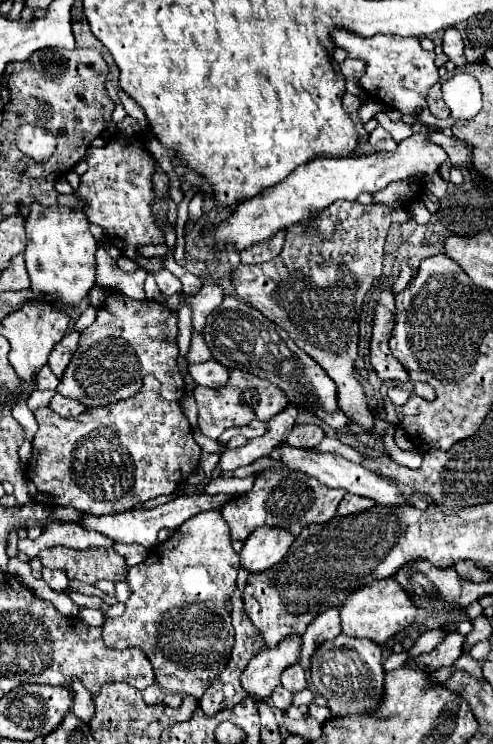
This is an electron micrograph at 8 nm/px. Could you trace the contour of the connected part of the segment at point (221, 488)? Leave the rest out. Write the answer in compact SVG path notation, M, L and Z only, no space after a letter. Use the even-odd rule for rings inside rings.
M250 474L250 476L246 476L246 478L218 476L218 478L214 478L214 480L210 480L210 482L206 484L204 492L212 492L212 494L224 492L224 494L230 494L230 496L240 496L240 494L246 494L248 490L252 490L254 480L256 480L254 474Z

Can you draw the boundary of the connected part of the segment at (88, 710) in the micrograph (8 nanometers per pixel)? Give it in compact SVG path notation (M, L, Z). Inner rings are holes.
M78 688L76 690L78 696L74 700L74 706L72 706L72 712L82 720L82 722L88 722L92 716L94 716L94 702L90 700L88 692L84 688Z

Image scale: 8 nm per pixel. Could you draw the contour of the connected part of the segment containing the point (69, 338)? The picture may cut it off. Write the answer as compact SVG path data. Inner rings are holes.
M72 330L72 332L68 332L68 334L56 344L56 346L52 348L52 352L50 352L50 356L48 356L48 366L52 368L52 372L54 372L58 378L62 376L62 372L66 370L72 354L76 352L78 338L80 338L80 332L78 332L78 330Z

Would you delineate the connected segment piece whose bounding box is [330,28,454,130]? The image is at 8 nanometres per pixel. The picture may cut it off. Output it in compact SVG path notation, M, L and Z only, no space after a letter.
M334 28L330 32L330 38L334 46L344 48L348 52L348 58L358 58L366 64L366 72L360 76L360 86L378 102L382 102L388 108L396 108L402 114L416 114L418 120L422 120L428 126L434 126L438 130L452 127L452 112L446 119L434 118L428 110L426 96L428 90L438 82L438 68L434 66L434 52L426 52L420 48L420 40L417 37L402 37L394 34L374 34L374 38L364 38L356 32Z

